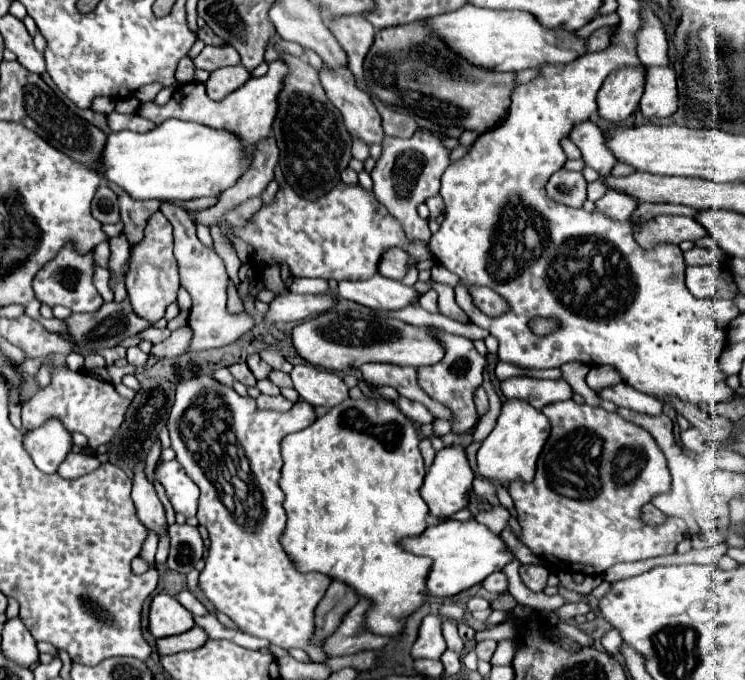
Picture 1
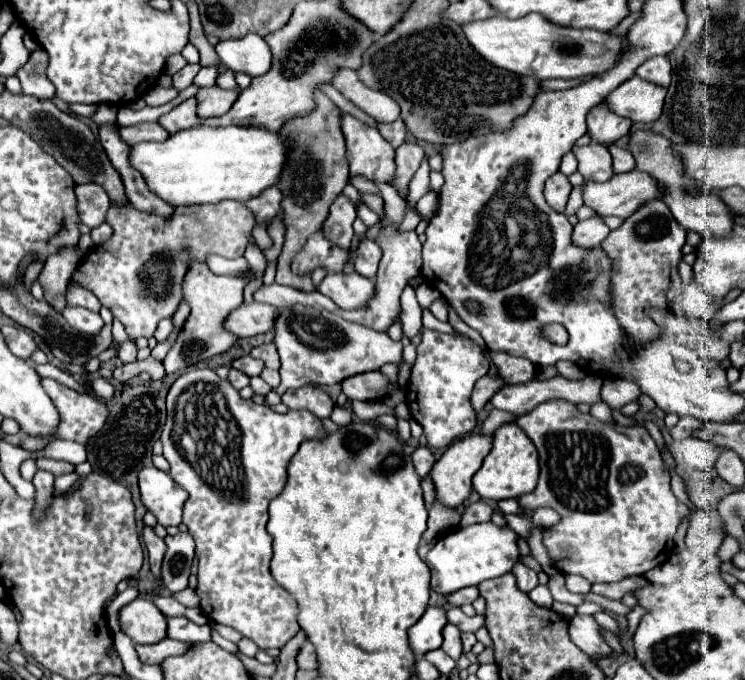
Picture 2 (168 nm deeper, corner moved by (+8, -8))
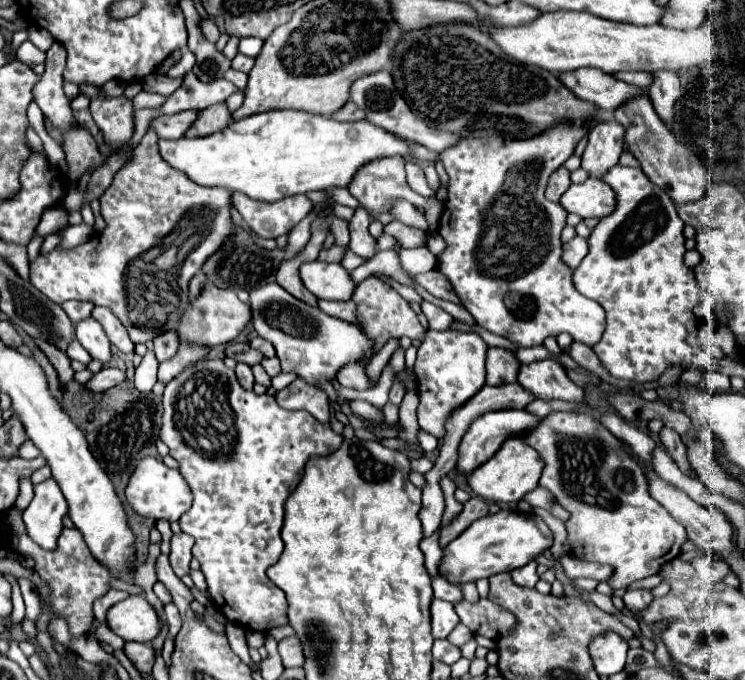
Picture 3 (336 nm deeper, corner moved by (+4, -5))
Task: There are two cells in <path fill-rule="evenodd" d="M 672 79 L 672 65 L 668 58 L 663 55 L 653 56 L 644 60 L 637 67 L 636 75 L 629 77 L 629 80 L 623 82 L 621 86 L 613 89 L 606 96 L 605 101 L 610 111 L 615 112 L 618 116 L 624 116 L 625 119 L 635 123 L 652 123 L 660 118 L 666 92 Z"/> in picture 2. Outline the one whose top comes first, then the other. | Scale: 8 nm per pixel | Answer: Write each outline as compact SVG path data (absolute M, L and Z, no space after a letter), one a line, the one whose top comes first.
M653 56L637 67L636 76L660 84L661 87L669 87L672 79L672 65L666 56Z
M633 75L613 89L605 101L610 111L635 123L652 123L660 118L668 87Z

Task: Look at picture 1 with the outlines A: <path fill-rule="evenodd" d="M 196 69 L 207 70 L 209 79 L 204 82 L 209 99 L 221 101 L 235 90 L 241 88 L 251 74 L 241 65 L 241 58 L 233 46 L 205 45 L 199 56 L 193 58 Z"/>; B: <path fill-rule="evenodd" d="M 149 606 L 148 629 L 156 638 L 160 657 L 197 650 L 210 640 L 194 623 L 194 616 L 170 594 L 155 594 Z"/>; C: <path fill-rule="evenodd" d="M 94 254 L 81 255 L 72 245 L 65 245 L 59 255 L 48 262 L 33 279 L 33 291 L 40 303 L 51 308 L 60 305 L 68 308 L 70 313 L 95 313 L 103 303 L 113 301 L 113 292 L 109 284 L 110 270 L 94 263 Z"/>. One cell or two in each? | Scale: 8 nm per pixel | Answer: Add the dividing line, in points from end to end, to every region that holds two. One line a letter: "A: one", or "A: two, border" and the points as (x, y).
A: two, border (240, 65), (219, 67), (209, 72)
B: two, border (196, 625), (193, 625), (186, 631), (157, 639)
C: two, border (94, 263), (92, 284), (104, 302)

